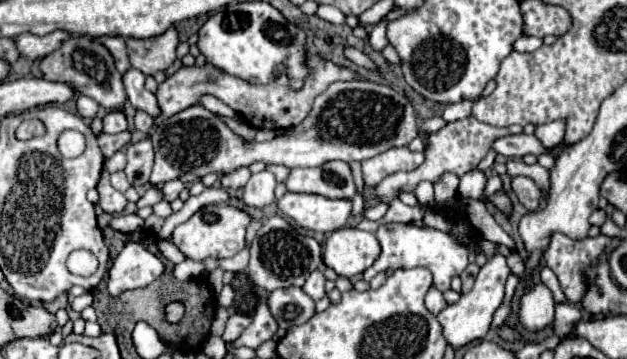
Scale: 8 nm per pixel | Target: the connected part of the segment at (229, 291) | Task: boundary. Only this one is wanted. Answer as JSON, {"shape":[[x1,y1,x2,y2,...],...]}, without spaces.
{"shape":[[224,285,224,289,220,291,220,295,216,297,218,305,224,309,232,309,232,301,234,301,234,289,230,285]]}

